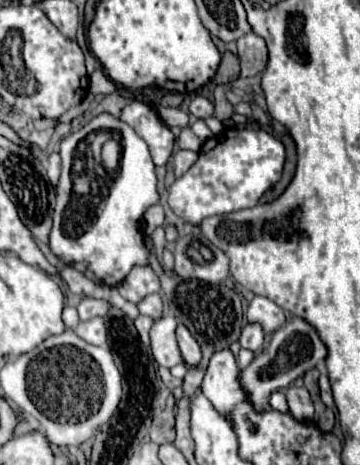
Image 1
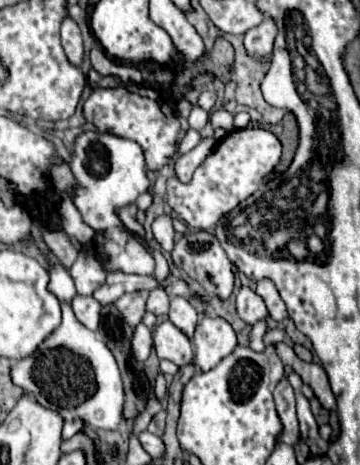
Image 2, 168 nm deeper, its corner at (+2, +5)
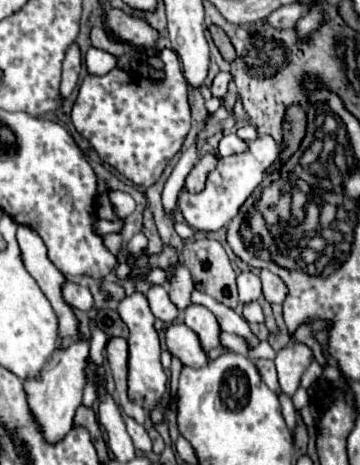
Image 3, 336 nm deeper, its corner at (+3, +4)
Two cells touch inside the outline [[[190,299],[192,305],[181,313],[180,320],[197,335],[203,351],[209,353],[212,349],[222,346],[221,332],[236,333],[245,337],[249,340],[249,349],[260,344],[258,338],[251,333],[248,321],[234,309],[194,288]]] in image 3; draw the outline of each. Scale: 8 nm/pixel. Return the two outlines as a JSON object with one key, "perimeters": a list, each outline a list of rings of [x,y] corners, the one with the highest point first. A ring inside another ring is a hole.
{"perimeters":[[[[194,288],[191,291],[190,299],[192,304],[205,306],[205,308],[209,309],[217,317],[222,332],[236,333],[236,335],[245,337],[245,339],[249,340],[249,349],[260,344],[258,338],[251,333],[248,321],[239,316],[234,309],[226,307],[226,305],[207,295],[207,293]]],[[[189,305],[188,309],[181,313],[180,320],[197,335],[203,351],[209,353],[212,349],[222,346],[221,325],[217,317],[205,306]]]]}

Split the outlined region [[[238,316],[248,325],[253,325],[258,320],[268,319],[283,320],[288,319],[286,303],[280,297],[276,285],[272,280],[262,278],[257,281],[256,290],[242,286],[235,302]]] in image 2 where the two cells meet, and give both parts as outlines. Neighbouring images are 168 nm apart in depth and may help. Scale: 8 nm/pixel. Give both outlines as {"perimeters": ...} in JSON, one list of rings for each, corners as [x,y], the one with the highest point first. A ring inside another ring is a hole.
{"perimeters":[[[[262,278],[257,281],[256,293],[262,297],[268,309],[268,320],[283,320],[282,323],[288,319],[288,313],[286,309],[286,303],[280,297],[280,293],[276,289],[276,285],[272,280]]],[[[242,286],[235,302],[238,316],[248,325],[253,325],[258,320],[268,319],[268,309],[262,297],[252,288]]]]}

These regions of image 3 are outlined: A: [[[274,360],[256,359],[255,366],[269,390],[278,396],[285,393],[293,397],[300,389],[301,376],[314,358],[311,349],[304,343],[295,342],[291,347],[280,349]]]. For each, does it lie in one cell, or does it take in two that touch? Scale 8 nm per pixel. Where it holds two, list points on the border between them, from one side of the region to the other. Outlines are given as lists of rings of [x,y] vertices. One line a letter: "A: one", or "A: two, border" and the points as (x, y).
A: two, border (274, 360), (278, 385), (282, 391)

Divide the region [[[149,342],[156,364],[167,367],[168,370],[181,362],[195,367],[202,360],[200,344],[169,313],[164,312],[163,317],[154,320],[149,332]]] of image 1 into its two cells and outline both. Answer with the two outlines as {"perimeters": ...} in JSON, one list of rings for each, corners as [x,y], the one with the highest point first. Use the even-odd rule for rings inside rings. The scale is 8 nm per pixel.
{"perimeters":[[[[164,312],[163,317],[154,320],[149,332],[153,359],[158,366],[167,367],[168,370],[183,362],[176,337],[177,325],[177,319]]],[[[177,325],[176,337],[182,360],[190,367],[198,366],[202,360],[200,344],[196,341],[190,331],[184,325]]]]}

